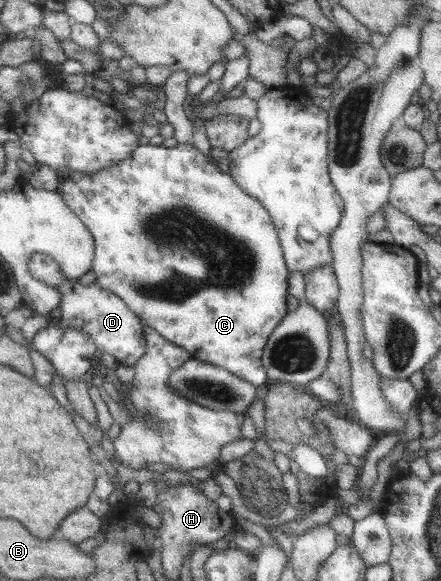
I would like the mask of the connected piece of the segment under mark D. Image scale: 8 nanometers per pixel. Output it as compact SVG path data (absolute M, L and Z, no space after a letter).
M34 253L29 260L29 269L36 279L51 286L58 286L63 296L60 320L72 328L90 334L101 352L109 353L120 363L132 366L146 355L147 338L144 335L146 323L118 295L108 289L102 289L95 282L83 285L79 279L68 279L61 271L61 266L46 253Z

